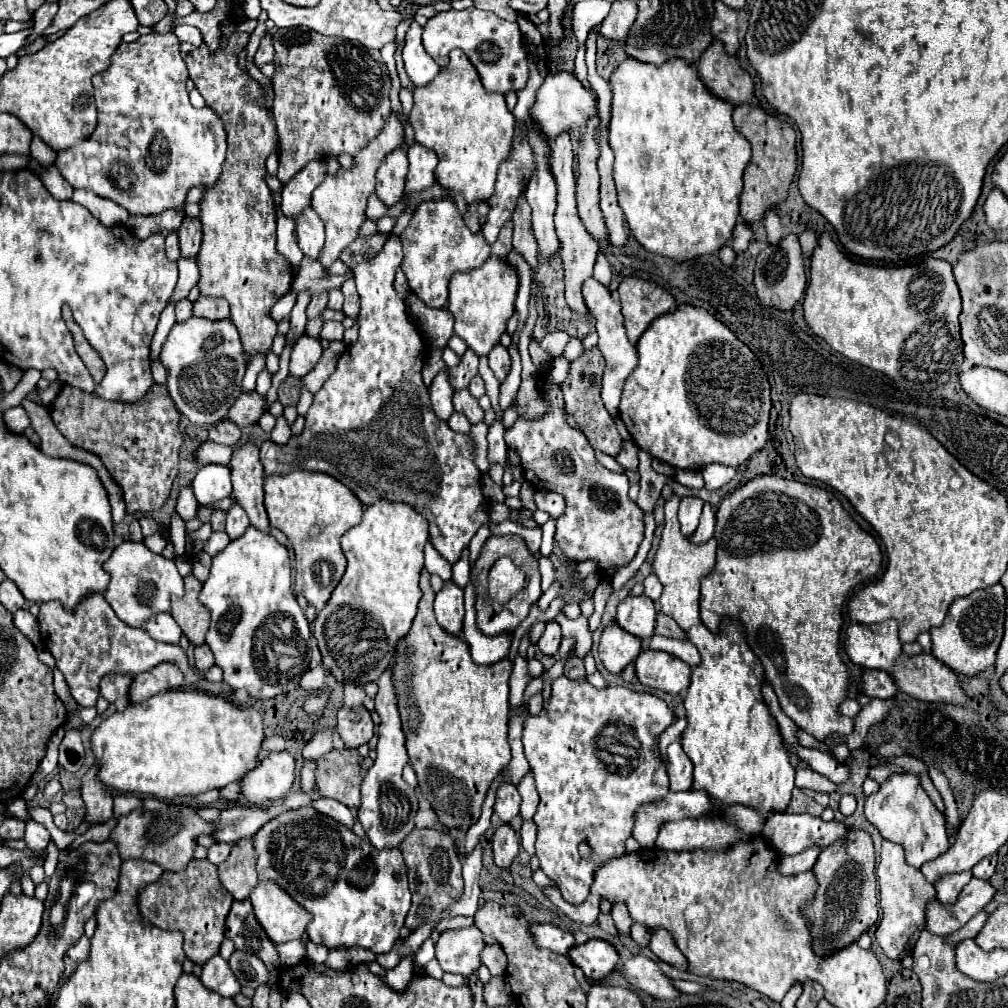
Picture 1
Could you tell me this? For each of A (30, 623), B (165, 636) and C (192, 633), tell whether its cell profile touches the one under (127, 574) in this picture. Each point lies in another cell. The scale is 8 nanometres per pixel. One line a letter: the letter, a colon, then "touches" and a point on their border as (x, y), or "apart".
A: apart
B: touches (154, 616)
C: touches (177, 595)

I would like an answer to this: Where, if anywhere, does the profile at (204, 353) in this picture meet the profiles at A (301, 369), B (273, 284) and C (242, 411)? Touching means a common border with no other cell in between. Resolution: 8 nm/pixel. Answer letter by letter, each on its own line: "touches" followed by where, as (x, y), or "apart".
A: apart
B: touches (239, 338)
C: touches (231, 407)

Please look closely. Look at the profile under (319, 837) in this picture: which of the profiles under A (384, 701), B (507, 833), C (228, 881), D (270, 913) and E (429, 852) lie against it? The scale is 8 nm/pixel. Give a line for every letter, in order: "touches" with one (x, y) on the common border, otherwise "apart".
A: touches (378, 848)
B: apart
C: touches (255, 859)
D: touches (291, 898)
E: touches (408, 884)

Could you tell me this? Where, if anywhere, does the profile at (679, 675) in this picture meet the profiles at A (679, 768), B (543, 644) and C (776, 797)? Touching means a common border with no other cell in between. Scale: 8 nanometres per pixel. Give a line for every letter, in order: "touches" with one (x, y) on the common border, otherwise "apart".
A: apart
B: apart
C: touches (689, 681)

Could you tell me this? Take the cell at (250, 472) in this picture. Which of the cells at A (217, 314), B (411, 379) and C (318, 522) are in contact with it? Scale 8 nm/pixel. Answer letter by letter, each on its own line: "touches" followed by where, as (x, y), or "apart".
A: apart
B: touches (261, 461)
C: touches (263, 501)

